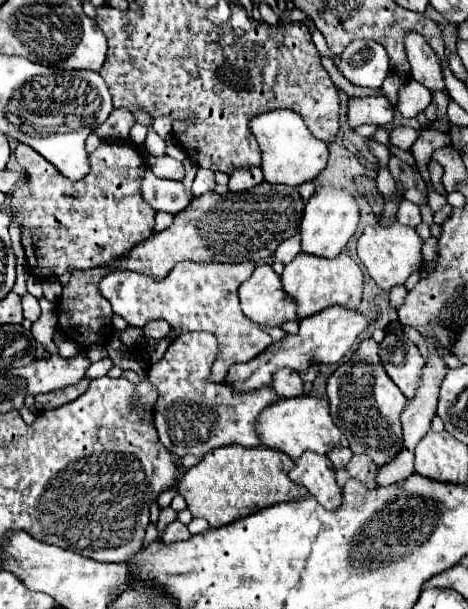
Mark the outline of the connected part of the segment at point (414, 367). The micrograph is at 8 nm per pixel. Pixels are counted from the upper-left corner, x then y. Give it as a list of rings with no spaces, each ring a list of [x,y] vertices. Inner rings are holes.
[[[386,333],[378,353],[388,377],[408,399],[412,399],[420,381],[420,369],[424,367],[424,357],[418,347],[404,335]]]

